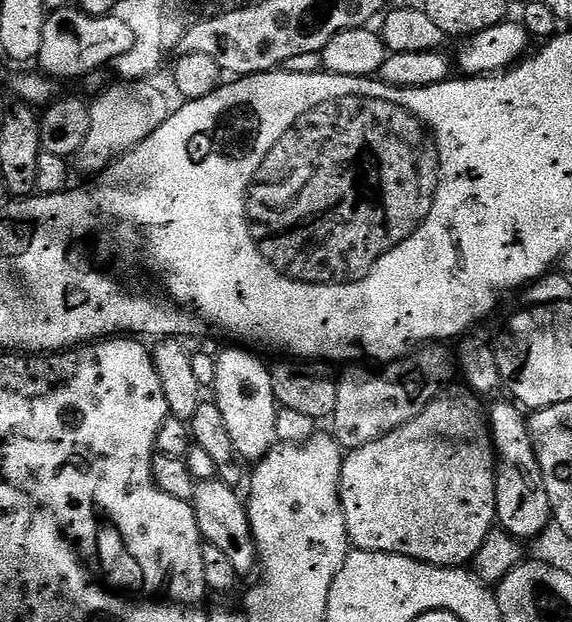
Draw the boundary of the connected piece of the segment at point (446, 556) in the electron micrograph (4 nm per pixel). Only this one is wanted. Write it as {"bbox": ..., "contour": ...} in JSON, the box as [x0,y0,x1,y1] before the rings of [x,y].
{"bbox":[338,393,498,568],"contour":[[[443,393],[435,398],[434,401],[428,403],[424,408],[424,412],[420,412],[420,416],[416,416],[408,424],[388,432],[383,438],[364,444],[359,450],[349,451],[343,457],[338,495],[342,501],[342,511],[344,512],[344,520],[348,528],[348,536],[357,549],[408,556],[412,560],[420,560],[433,566],[462,568],[467,564],[473,563],[474,557],[477,556],[480,548],[485,544],[486,537],[495,529],[498,517],[496,512],[496,484],[494,483],[496,459],[494,457],[494,442],[490,439],[490,423],[487,411],[484,409],[484,406],[482,410],[481,404],[478,403],[481,401],[473,393],[465,393]]]}

